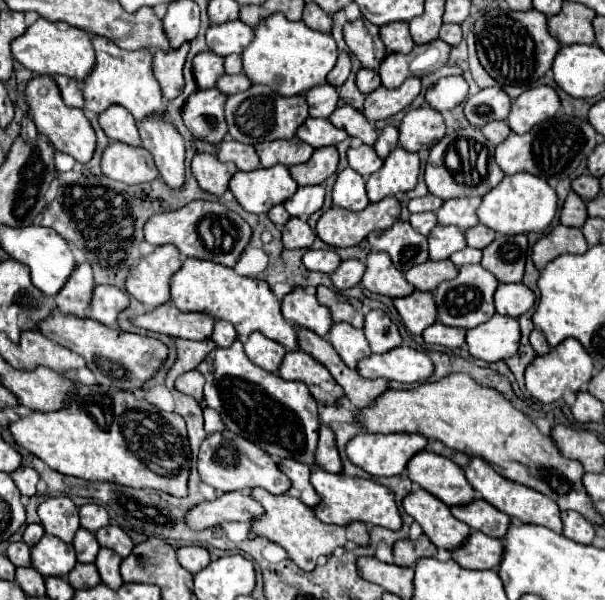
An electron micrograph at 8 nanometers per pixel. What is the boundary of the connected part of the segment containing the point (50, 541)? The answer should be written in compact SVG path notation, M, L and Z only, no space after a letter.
M44 534L44 538L32 546L32 566L42 576L68 576L68 572L76 564L74 546L60 542L54 536Z

